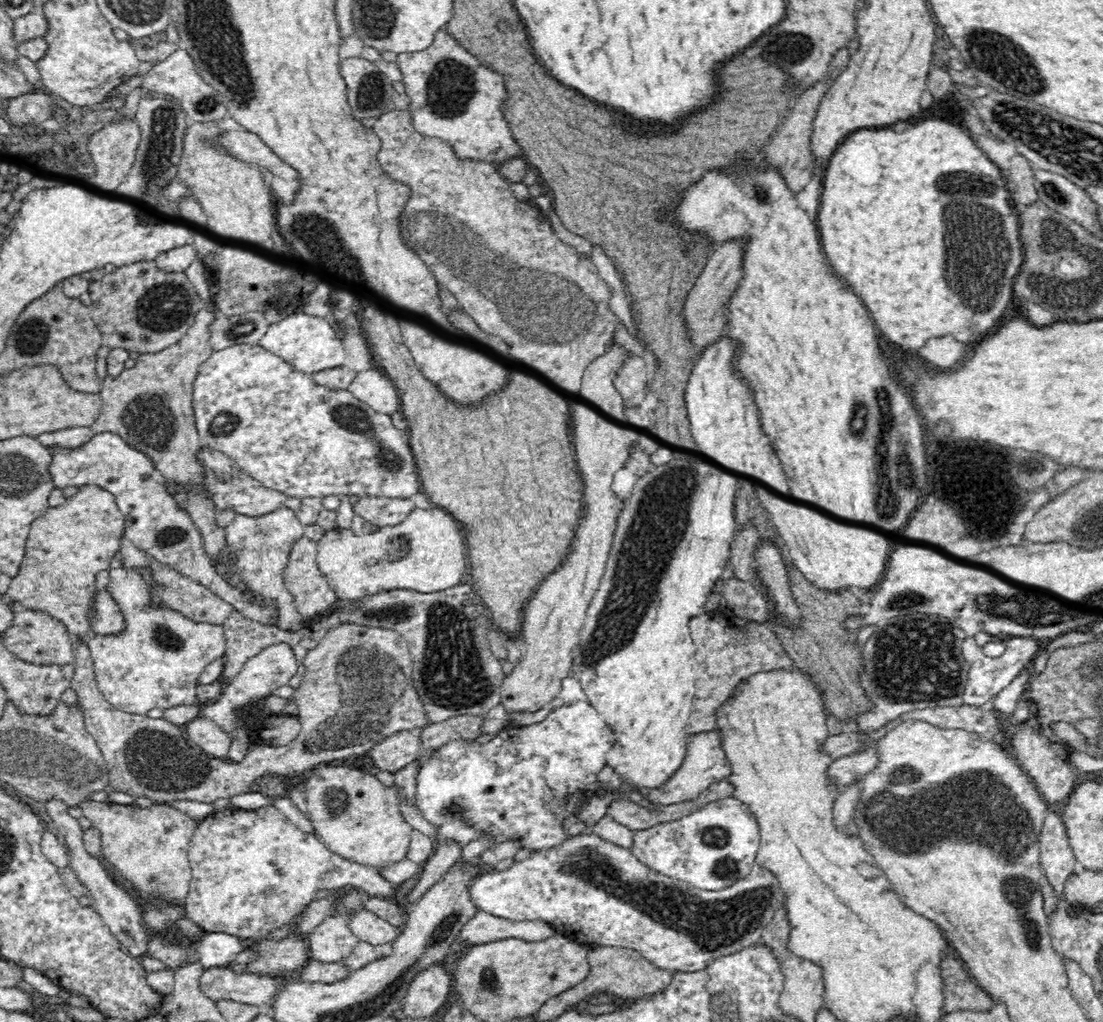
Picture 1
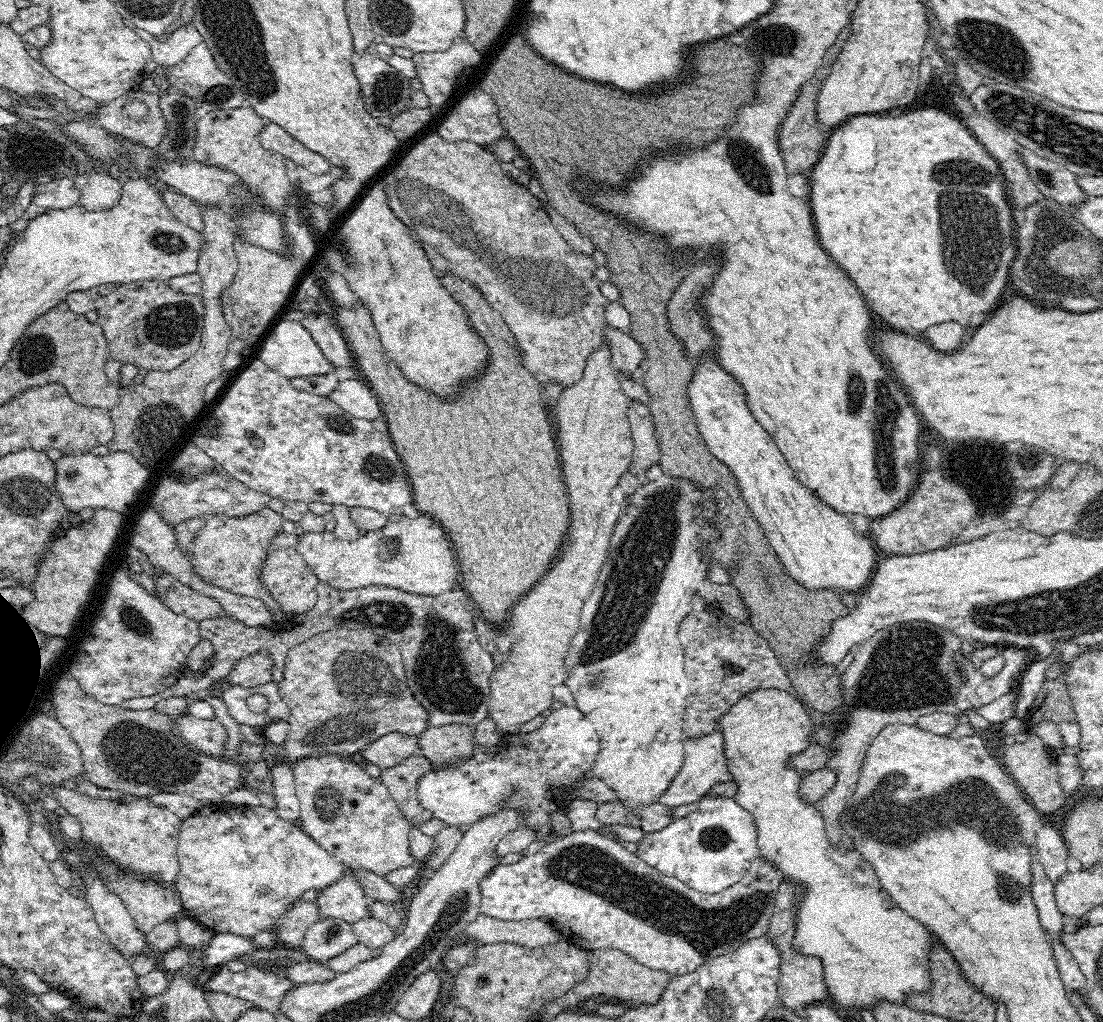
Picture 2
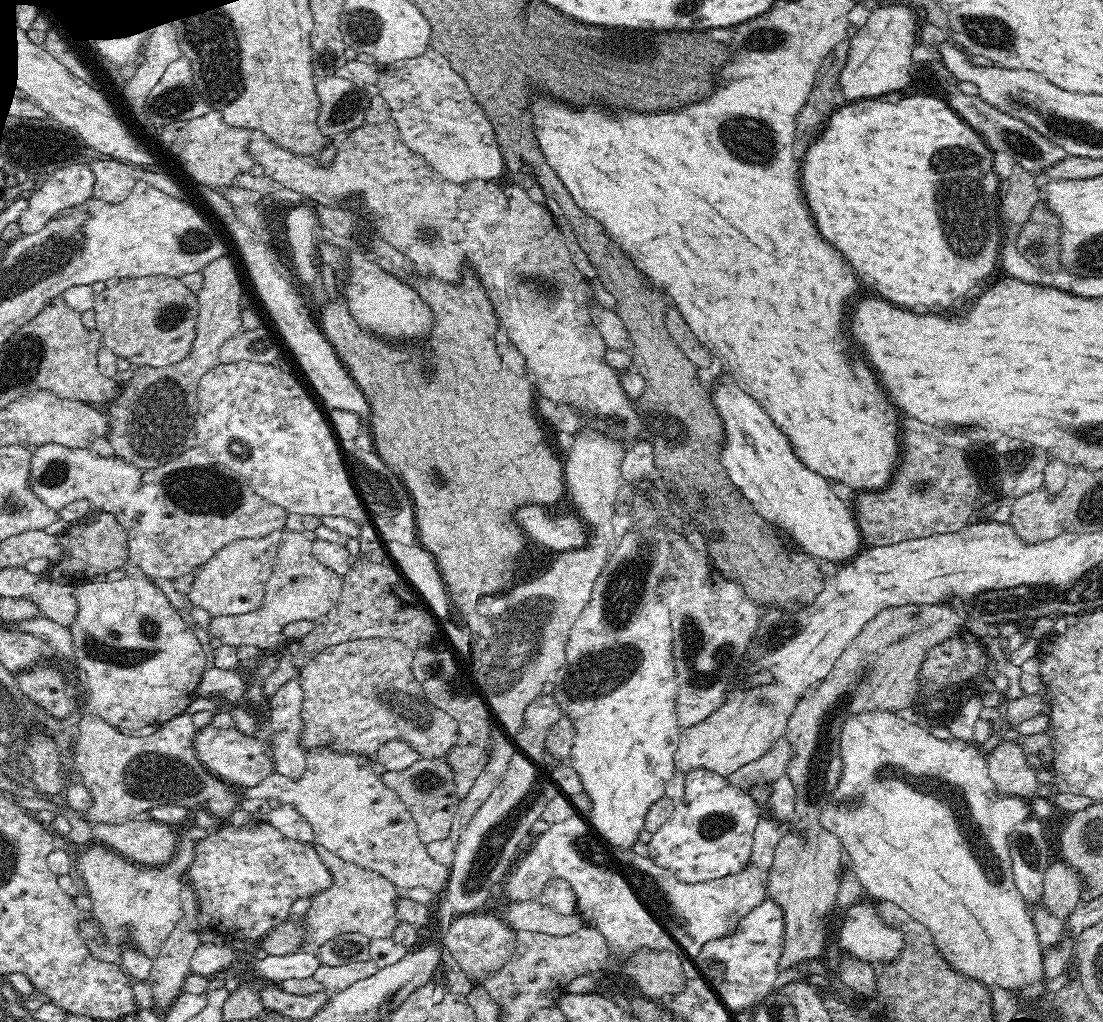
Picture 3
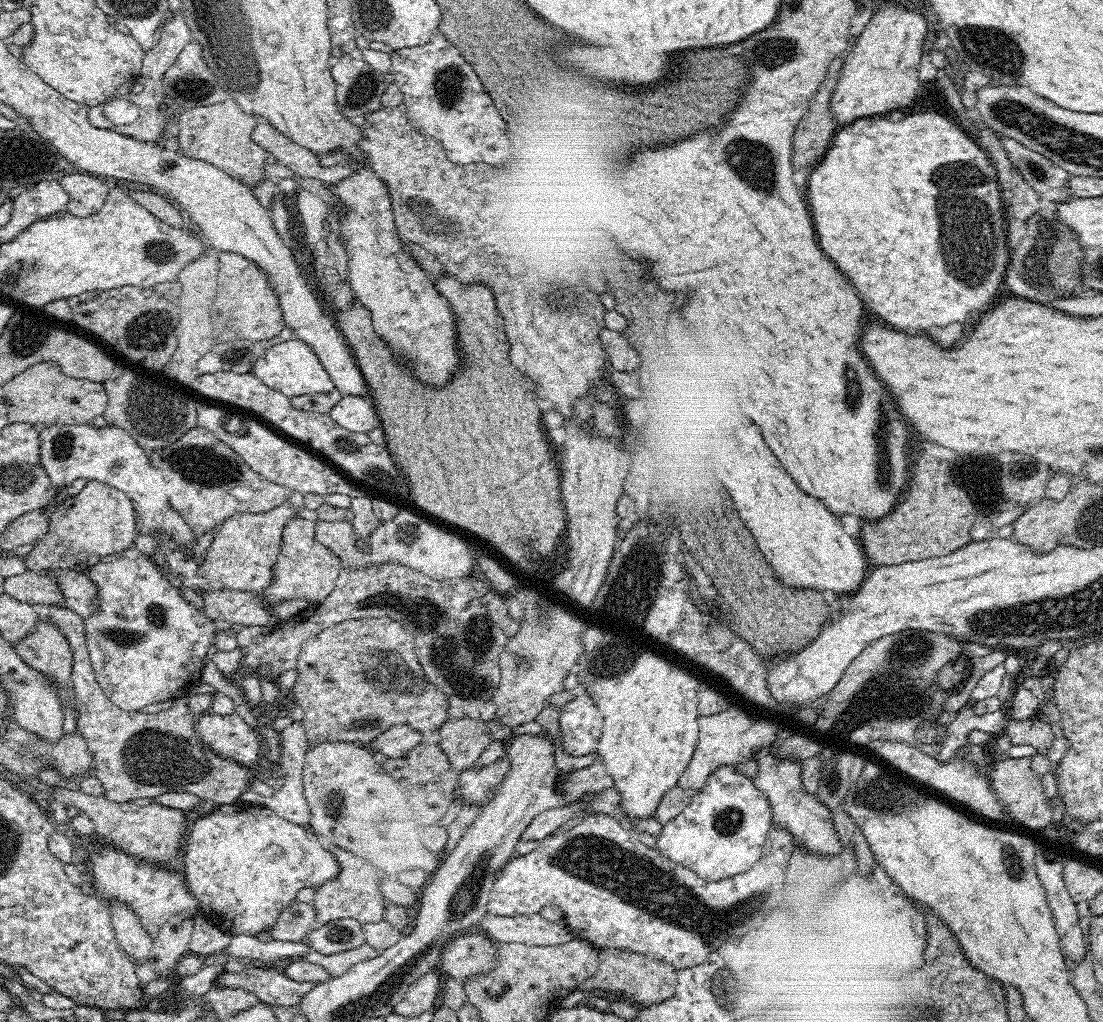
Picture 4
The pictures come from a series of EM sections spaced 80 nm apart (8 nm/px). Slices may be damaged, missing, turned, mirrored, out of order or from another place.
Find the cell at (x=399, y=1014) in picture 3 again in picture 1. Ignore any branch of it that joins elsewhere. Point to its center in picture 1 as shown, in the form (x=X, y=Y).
(x=427, y=995)

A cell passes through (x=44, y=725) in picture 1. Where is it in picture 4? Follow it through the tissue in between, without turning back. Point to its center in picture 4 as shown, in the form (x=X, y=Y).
(x=22, y=754)

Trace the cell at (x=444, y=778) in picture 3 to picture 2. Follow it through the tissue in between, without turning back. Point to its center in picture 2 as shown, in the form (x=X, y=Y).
(x=403, y=781)

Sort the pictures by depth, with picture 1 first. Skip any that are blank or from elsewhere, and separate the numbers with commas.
1, 2, 4, 3

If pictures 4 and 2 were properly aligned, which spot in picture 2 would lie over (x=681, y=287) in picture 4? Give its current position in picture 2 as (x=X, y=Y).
(x=676, y=278)

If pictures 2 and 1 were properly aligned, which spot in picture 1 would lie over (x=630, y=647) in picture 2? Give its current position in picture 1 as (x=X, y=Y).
(x=637, y=639)

